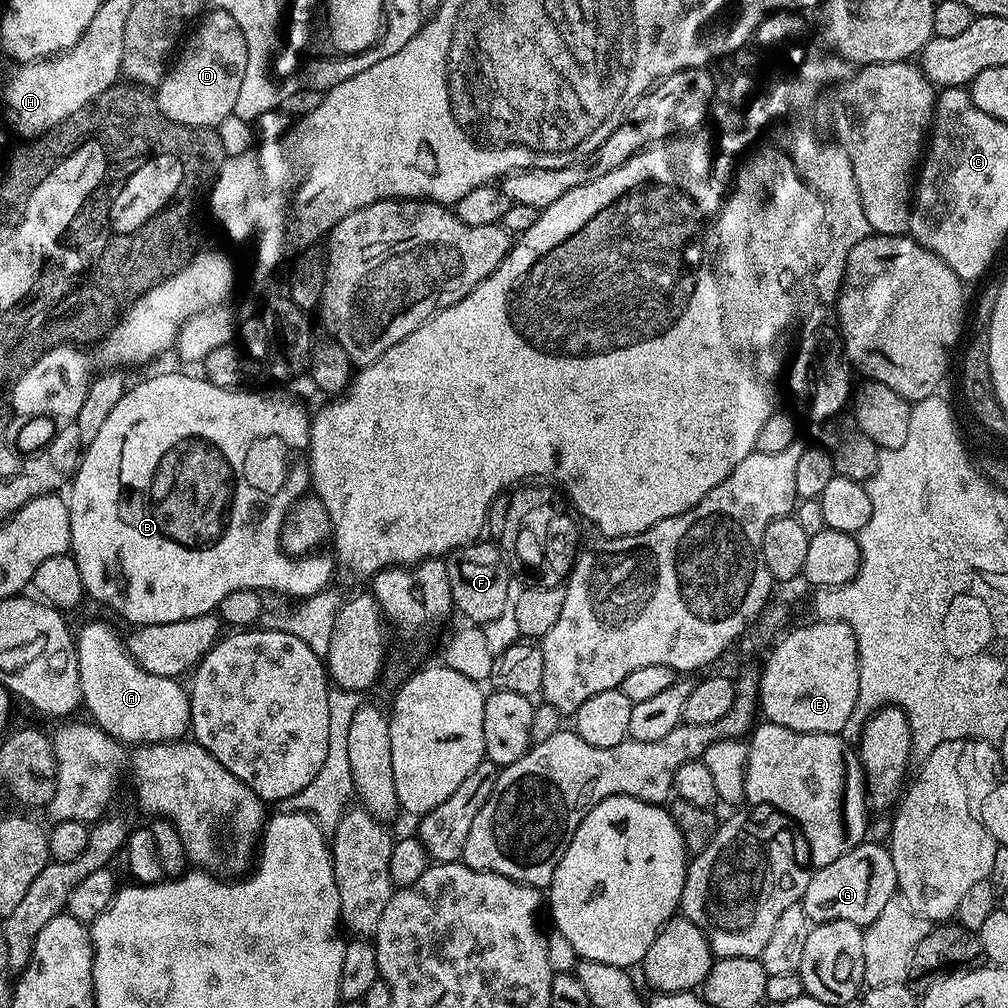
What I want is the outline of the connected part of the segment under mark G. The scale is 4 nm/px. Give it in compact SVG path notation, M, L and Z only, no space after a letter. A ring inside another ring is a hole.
M865 842L859 844L857 848L851 848L846 854L842 854L842 858L834 858L834 862L815 869L809 875L802 907L812 924L841 920L842 922L854 922L859 928L865 929L878 918L886 902L890 901L891 896L897 892L894 861L889 849L882 844Z

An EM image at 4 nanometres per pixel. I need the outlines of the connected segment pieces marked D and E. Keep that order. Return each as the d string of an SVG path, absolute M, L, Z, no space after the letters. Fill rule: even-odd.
M217 8L211 9L197 26L157 85L154 95L168 120L196 128L216 128L232 116L235 99L242 88L246 74L246 40L238 22Z
M822 620L819 622L811 622L812 624L804 624L801 628L785 631L771 645L772 653L768 656L764 668L759 669L760 673L760 699L758 701L759 711L762 713L763 719L769 724L777 724L778 726L786 726L795 732L834 732L843 733L844 727L852 724L852 715L856 713L856 703L858 702L858 674L860 667L858 666L858 646L854 638L854 630L850 630L848 624L844 624L840 620Z

